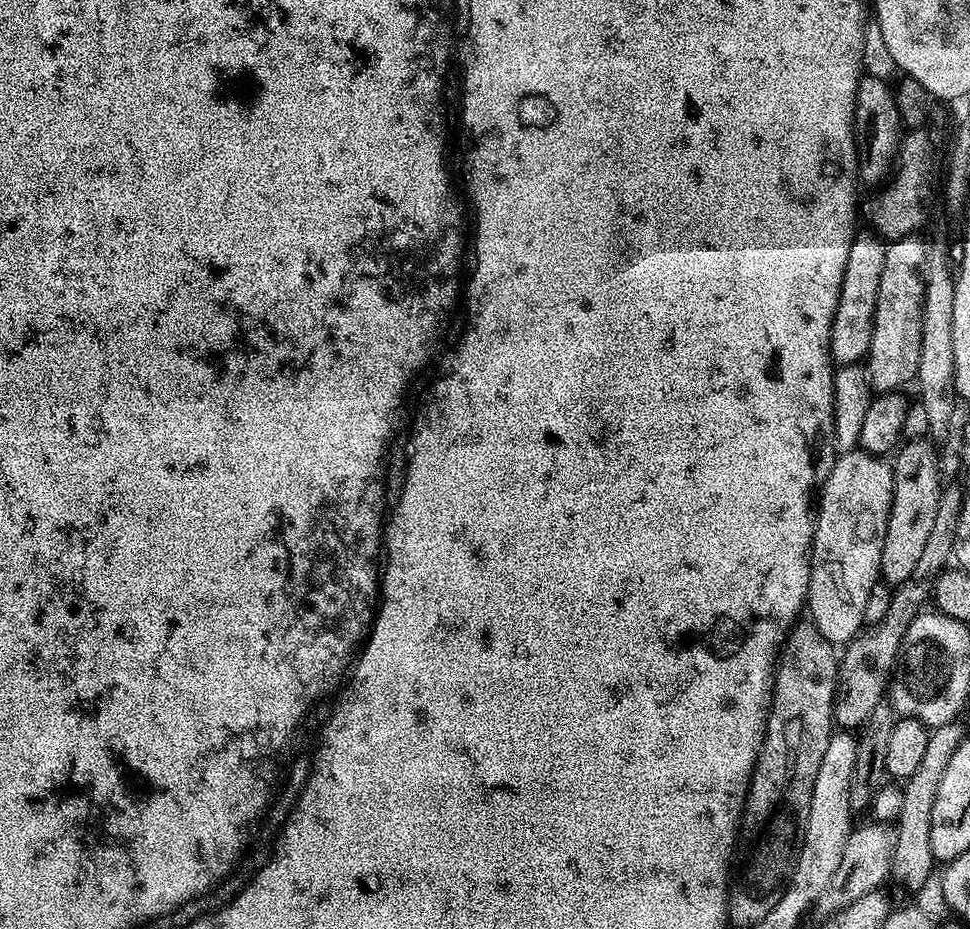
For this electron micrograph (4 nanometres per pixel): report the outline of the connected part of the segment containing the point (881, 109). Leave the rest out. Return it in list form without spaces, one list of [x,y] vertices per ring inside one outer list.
[[[861,75],[852,126],[856,133],[856,170],[861,181],[879,185],[889,179],[900,149],[902,125],[893,85],[882,77]]]

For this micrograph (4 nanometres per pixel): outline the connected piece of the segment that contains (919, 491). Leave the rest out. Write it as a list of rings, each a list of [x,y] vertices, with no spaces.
[[[905,439],[894,453],[892,466],[892,505],[886,526],[886,542],[882,546],[880,573],[889,585],[906,582],[922,558],[922,550],[934,530],[934,518],[938,515],[938,502],[942,491],[940,484],[940,456],[931,439]]]

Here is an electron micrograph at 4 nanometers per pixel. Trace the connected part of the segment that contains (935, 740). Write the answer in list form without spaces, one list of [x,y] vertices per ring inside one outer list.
[[[943,724],[931,729],[928,741],[926,742],[926,755],[922,758],[921,764],[915,768],[914,774],[910,774],[908,780],[903,781],[904,793],[900,796],[900,817],[896,820],[894,827],[894,843],[892,846],[892,866],[890,869],[891,879],[896,879],[904,888],[920,888],[932,876],[932,851],[930,850],[930,818],[934,814],[934,798],[938,798],[938,785],[942,783],[942,773],[950,763],[948,757],[948,724]]]

